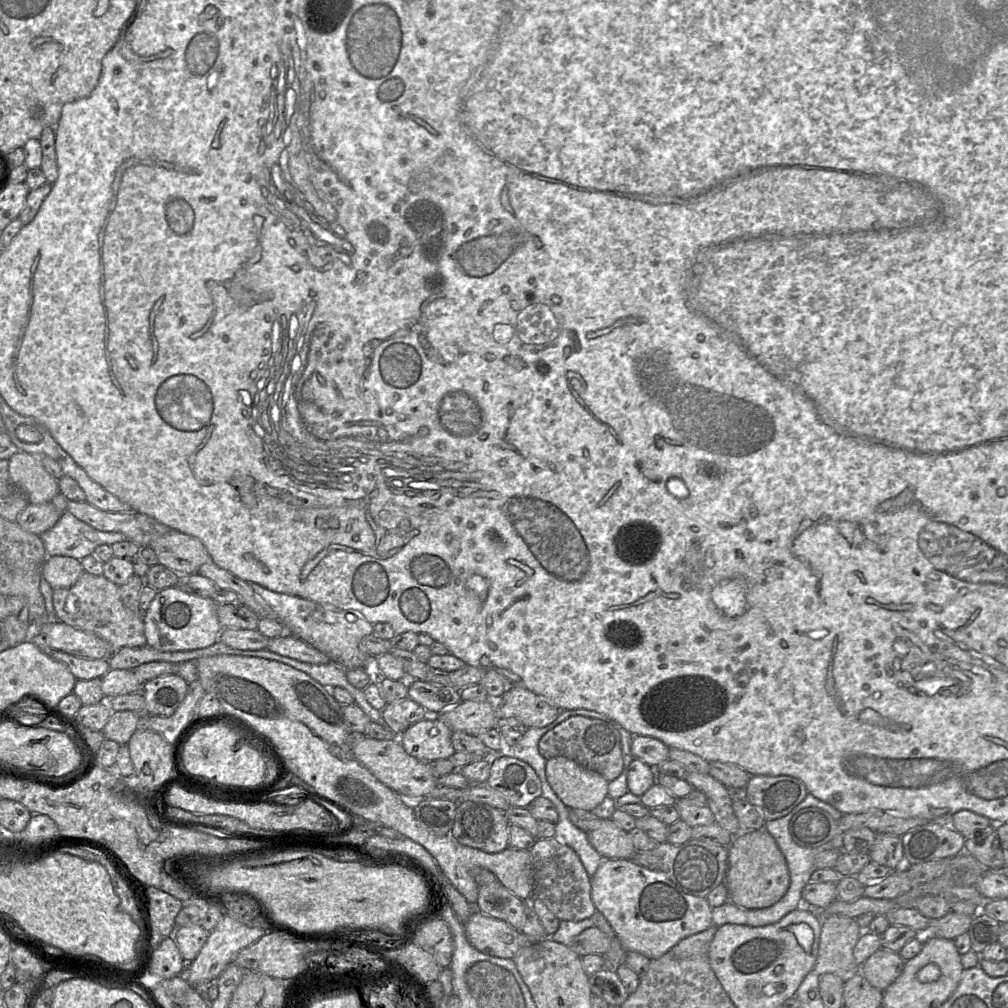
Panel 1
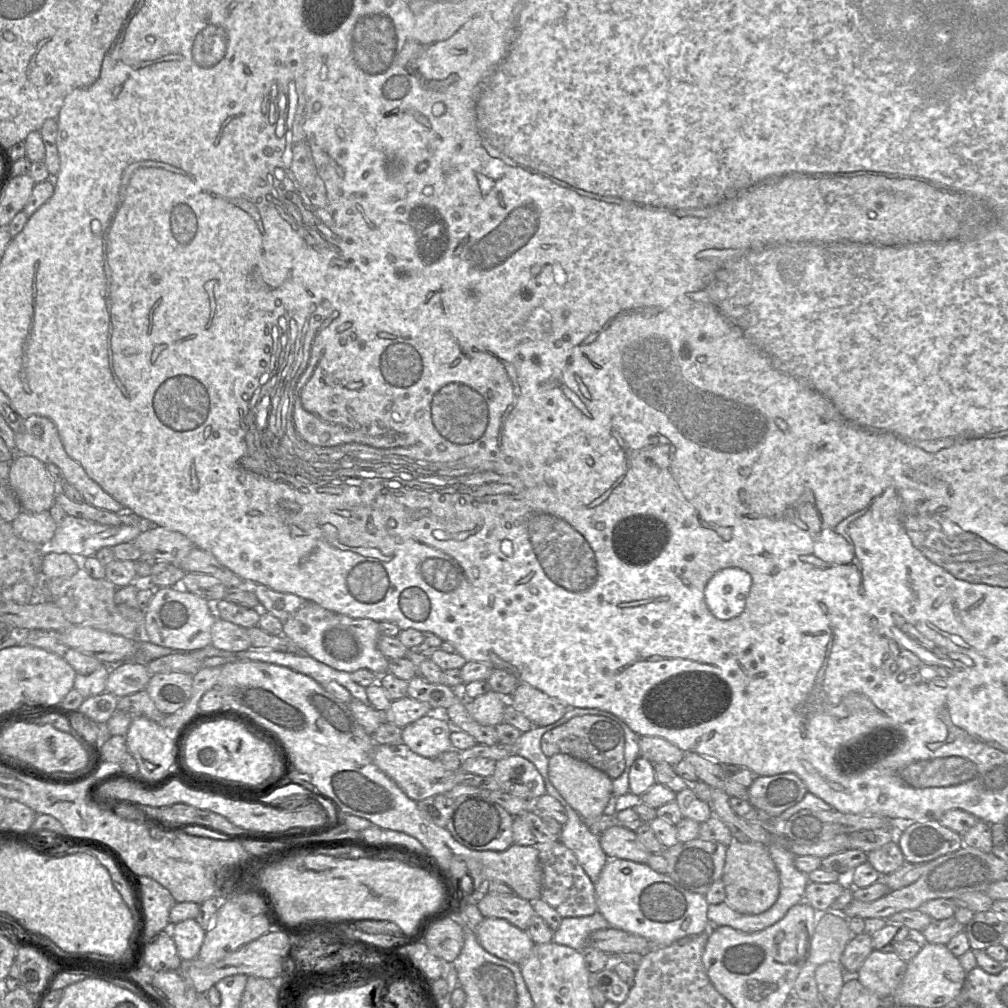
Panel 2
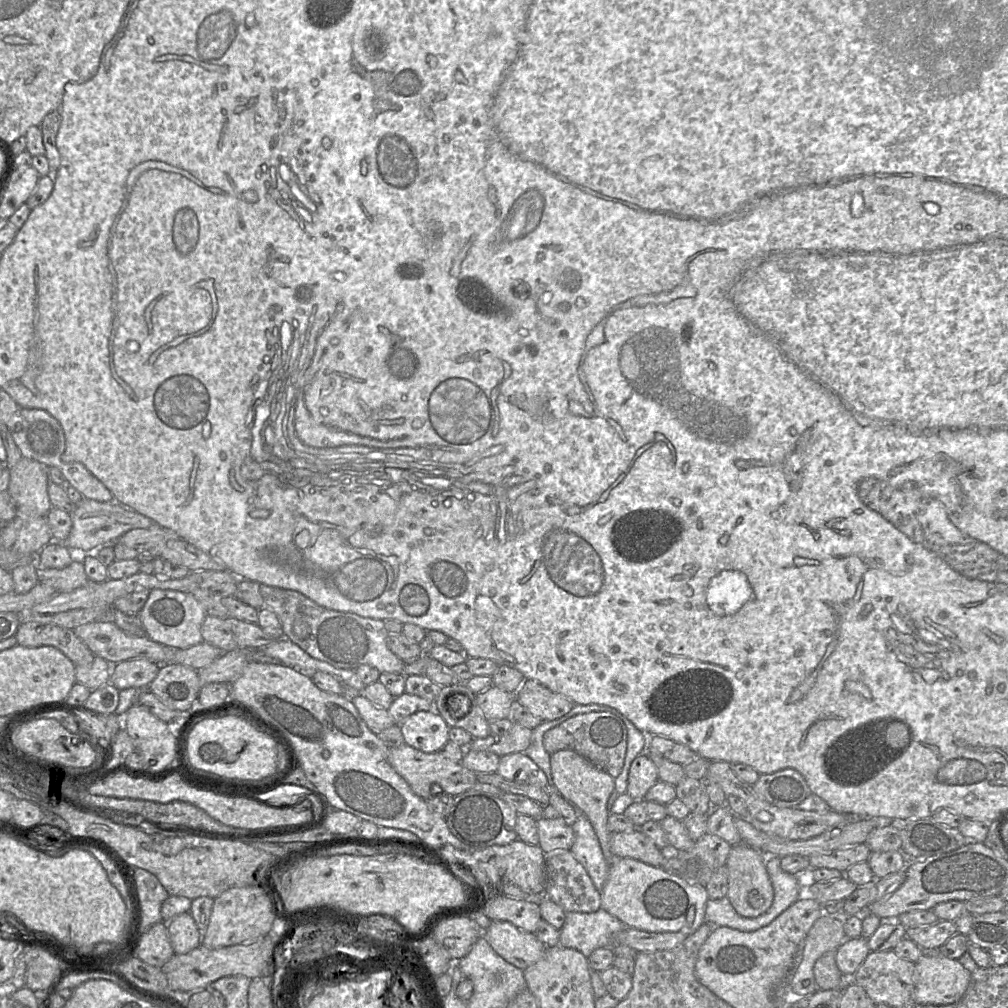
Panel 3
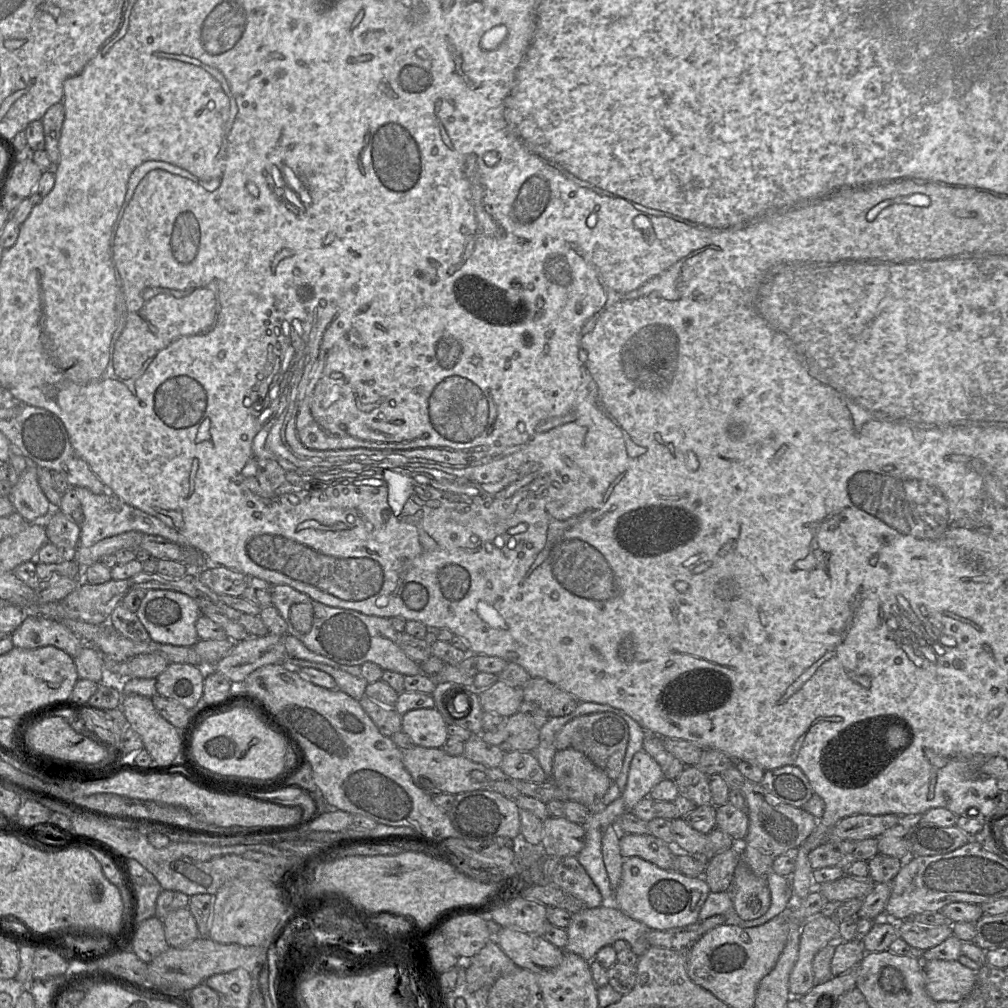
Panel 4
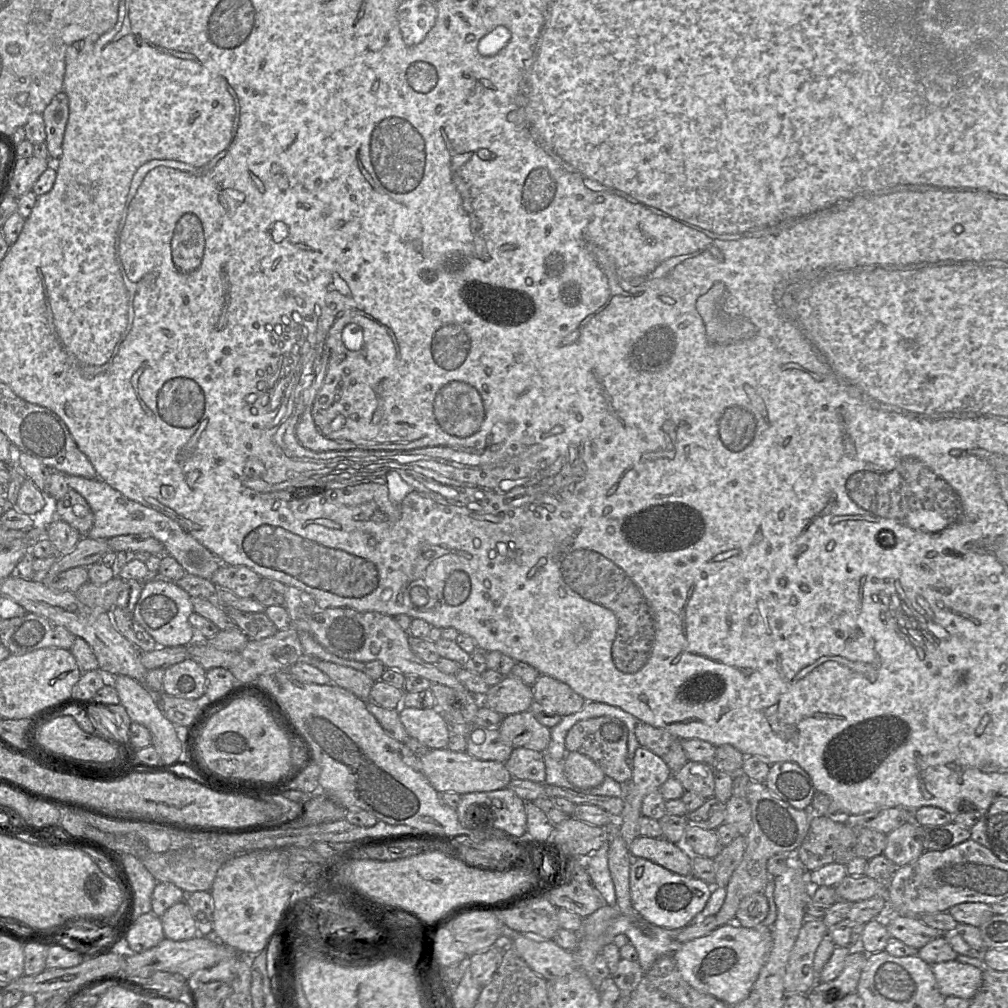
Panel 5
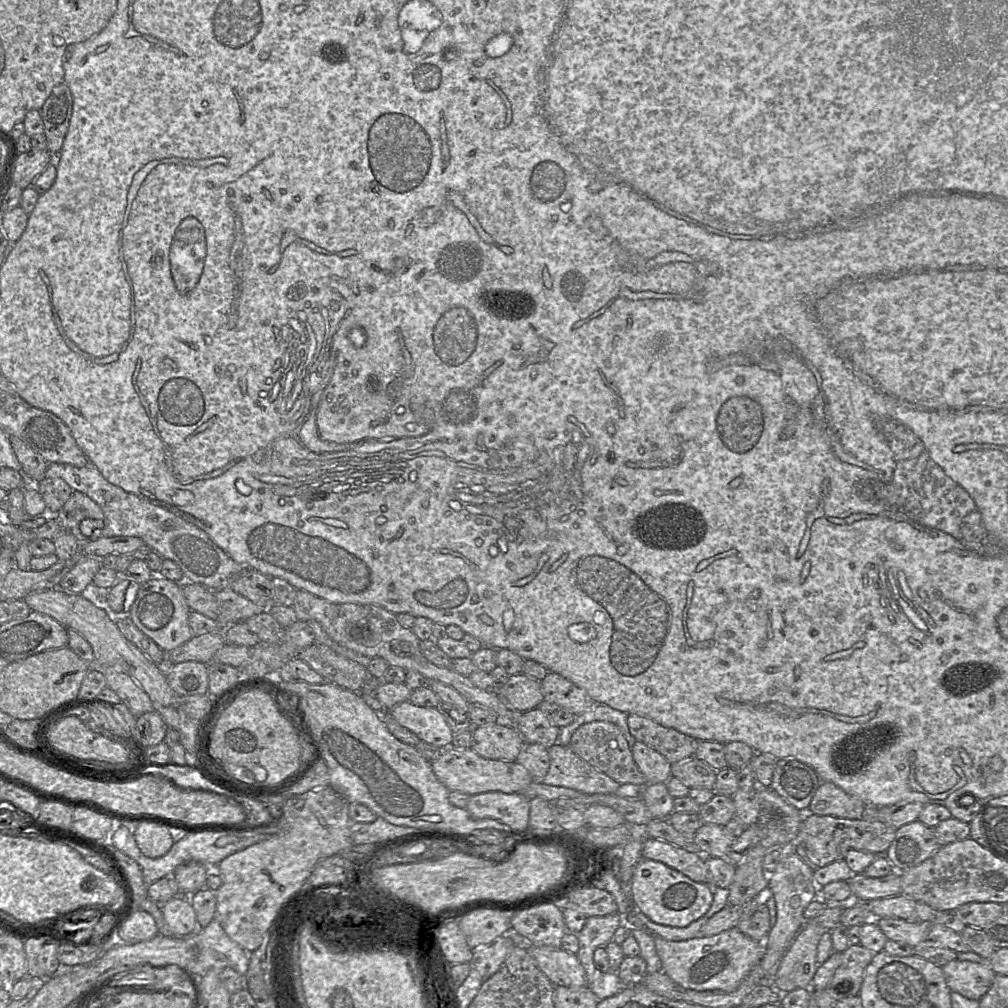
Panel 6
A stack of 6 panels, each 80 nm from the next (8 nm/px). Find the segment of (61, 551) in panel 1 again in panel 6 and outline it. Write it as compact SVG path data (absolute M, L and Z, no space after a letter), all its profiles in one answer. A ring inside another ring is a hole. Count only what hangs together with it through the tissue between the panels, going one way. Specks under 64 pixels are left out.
M90 461L84 467L66 463L47 463L45 478L61 478L73 490L82 492L99 505L104 514L103 537L140 538L151 551L155 551L163 559L174 561L184 574L184 582L200 584L210 590L219 590L230 587L230 577L234 574L243 568L250 568L234 561L194 524L108 482Z

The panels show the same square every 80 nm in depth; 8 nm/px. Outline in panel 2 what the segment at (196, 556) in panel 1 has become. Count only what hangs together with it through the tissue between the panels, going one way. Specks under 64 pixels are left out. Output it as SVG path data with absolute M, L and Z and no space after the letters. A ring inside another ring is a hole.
M155 526L141 532L132 543L140 552L152 554L157 561L178 567L195 545L183 534Z

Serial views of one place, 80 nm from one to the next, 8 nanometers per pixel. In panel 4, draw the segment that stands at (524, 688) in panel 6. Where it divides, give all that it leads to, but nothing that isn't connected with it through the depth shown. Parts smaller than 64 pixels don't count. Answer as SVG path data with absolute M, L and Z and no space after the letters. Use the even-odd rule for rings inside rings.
M497 681L491 687L479 690L479 699L484 711L508 718L517 712L524 701L522 688L508 686Z

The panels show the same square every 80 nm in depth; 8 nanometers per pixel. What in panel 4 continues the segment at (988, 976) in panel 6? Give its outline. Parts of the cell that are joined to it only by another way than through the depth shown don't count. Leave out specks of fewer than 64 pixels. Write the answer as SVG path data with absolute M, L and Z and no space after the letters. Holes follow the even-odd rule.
M958 960L923 961L925 987L935 1002L961 1002L973 990L976 973Z

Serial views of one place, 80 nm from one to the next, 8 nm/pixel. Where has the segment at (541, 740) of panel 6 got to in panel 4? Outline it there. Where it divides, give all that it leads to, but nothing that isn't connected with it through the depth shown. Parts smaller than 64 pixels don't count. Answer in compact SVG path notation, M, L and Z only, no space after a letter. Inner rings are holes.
M524 713L505 718L497 731L482 732L482 738L504 753L512 751L533 752L539 744L539 732L532 720Z

